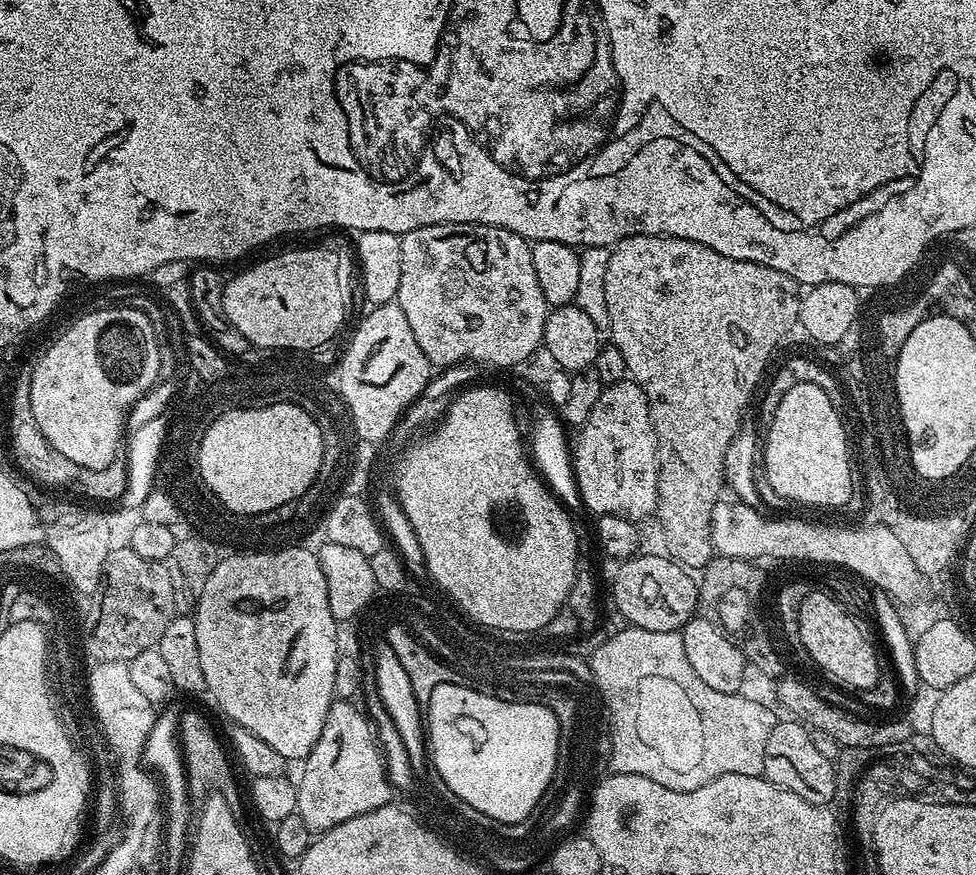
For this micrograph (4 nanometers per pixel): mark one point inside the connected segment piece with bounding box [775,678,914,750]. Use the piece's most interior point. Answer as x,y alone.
850,731

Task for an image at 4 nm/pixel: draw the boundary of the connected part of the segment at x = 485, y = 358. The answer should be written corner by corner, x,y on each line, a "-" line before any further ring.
427,224
415,228
400,236
402,246
402,282
398,282
398,294
395,303
400,305
402,314
406,314
406,322
410,322
410,330
414,334
414,342
426,354
433,369
443,370
451,365
459,365
461,361
480,364
493,364
496,368
512,368
535,354
544,342
544,327
550,311
546,298
542,298
542,286
538,286
538,277
534,274
534,258
532,244
516,232
499,228
493,224

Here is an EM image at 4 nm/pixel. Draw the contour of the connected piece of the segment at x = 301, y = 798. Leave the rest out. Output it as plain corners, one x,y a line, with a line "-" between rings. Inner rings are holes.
339,698
333,699
330,710
326,714
326,722
322,726
322,734
318,734
318,742
308,751
302,761
304,773
296,787
295,815
306,822
306,830
314,834
323,834
336,828
355,816
373,812
385,807
394,793
394,785
388,778
388,769
384,766
384,754
377,741
376,733
365,713
355,703

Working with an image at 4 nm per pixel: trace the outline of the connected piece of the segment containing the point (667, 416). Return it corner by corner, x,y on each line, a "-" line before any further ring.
627,236
625,240
611,245
610,267
606,270
606,310
610,310
608,328
612,336
611,343
626,360
628,376
636,381
648,399
648,409
656,437
662,449
660,454
660,473
658,474
658,517
664,527
664,536
668,539
667,555
676,563
689,570
702,570
714,558
714,549
708,535
712,525
712,512
721,499
720,491
725,491
726,477
724,463
730,442
735,438
742,421
745,419
744,407
772,356
772,351
780,344
780,339
791,330
800,318
801,285
797,284
790,274
782,274
782,270
770,270
770,266
762,266
754,262
746,262
738,258
726,258
726,254
718,254
710,246
702,242
694,242
677,236

